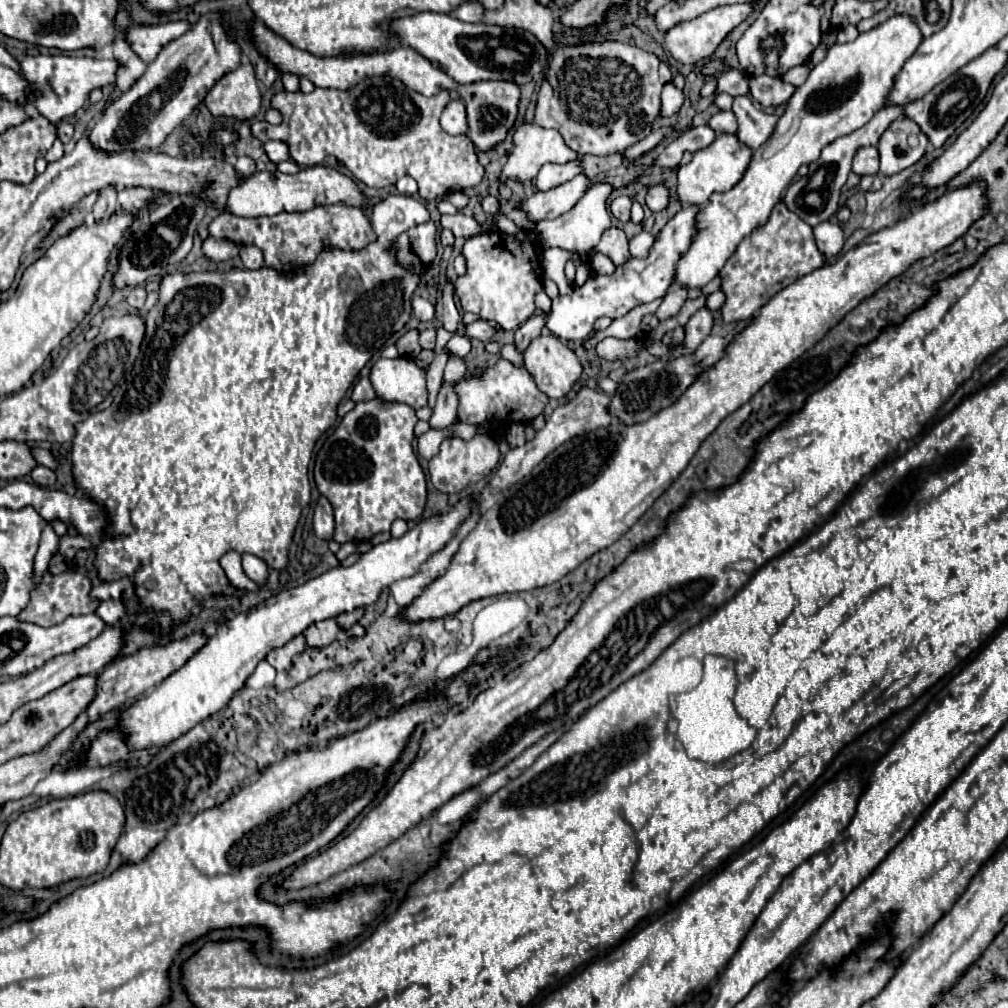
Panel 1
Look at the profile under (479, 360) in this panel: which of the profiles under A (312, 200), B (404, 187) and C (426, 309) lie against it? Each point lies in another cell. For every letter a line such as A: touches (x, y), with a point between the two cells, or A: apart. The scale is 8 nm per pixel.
A: apart
B: apart
C: apart

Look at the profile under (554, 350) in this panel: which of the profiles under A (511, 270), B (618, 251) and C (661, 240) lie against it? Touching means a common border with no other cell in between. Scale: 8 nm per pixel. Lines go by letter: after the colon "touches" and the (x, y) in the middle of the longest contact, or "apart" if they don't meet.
A: apart
B: apart
C: touches (558, 337)

